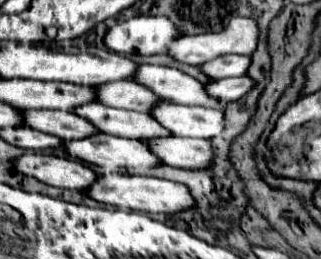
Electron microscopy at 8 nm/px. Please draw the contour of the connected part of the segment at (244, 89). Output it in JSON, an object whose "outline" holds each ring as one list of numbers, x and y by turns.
{"outline":[[228,77,220,80,210,81,206,85,206,91,210,91,210,95,214,95,214,99,218,99,220,103,226,101,236,101,242,95,246,95,252,89,254,81,250,77]]}

